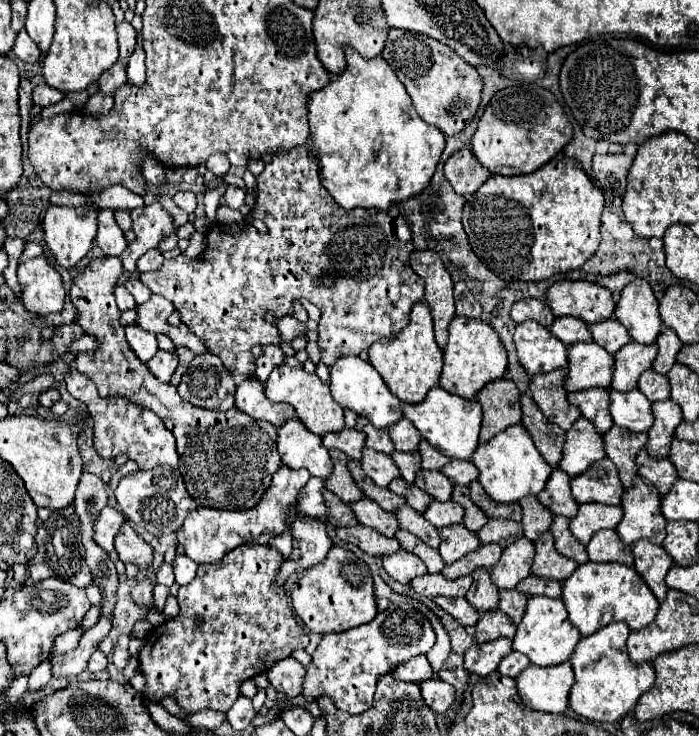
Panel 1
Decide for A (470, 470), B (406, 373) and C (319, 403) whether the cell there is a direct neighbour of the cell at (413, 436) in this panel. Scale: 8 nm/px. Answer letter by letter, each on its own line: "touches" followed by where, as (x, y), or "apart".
A: apart
B: apart
C: apart

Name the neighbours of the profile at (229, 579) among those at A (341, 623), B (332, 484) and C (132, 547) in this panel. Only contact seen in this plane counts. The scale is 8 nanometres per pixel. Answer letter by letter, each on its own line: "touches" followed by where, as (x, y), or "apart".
A: touches (304, 626)
B: apart
C: apart

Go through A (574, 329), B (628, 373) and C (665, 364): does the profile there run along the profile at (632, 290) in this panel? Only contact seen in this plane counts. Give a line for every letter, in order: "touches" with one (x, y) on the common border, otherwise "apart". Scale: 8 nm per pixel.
A: apart
B: touches (642, 343)
C: touches (659, 334)

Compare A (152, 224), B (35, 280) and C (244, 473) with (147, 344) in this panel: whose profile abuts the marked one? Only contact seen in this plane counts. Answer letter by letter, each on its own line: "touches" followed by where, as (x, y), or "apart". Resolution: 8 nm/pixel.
A: apart
B: apart
C: touches (131, 348)

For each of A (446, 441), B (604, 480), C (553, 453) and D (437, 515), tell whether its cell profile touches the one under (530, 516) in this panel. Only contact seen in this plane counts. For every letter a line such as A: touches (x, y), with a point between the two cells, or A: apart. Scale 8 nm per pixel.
A: apart
B: apart
C: apart
D: apart

